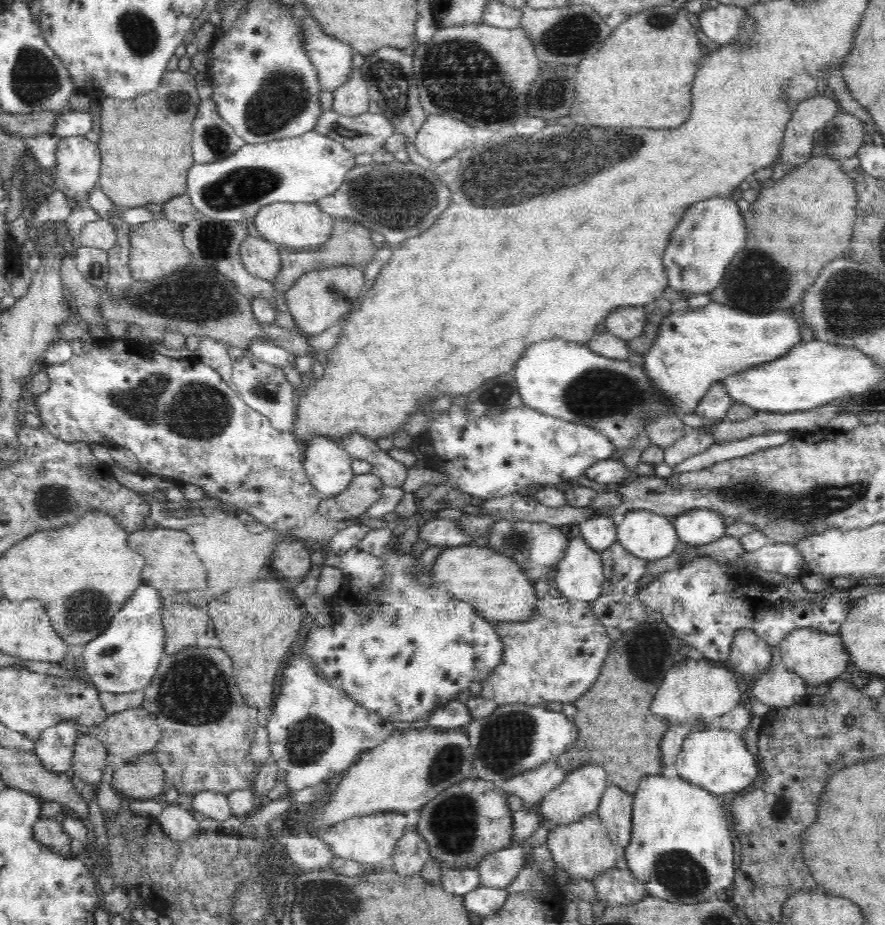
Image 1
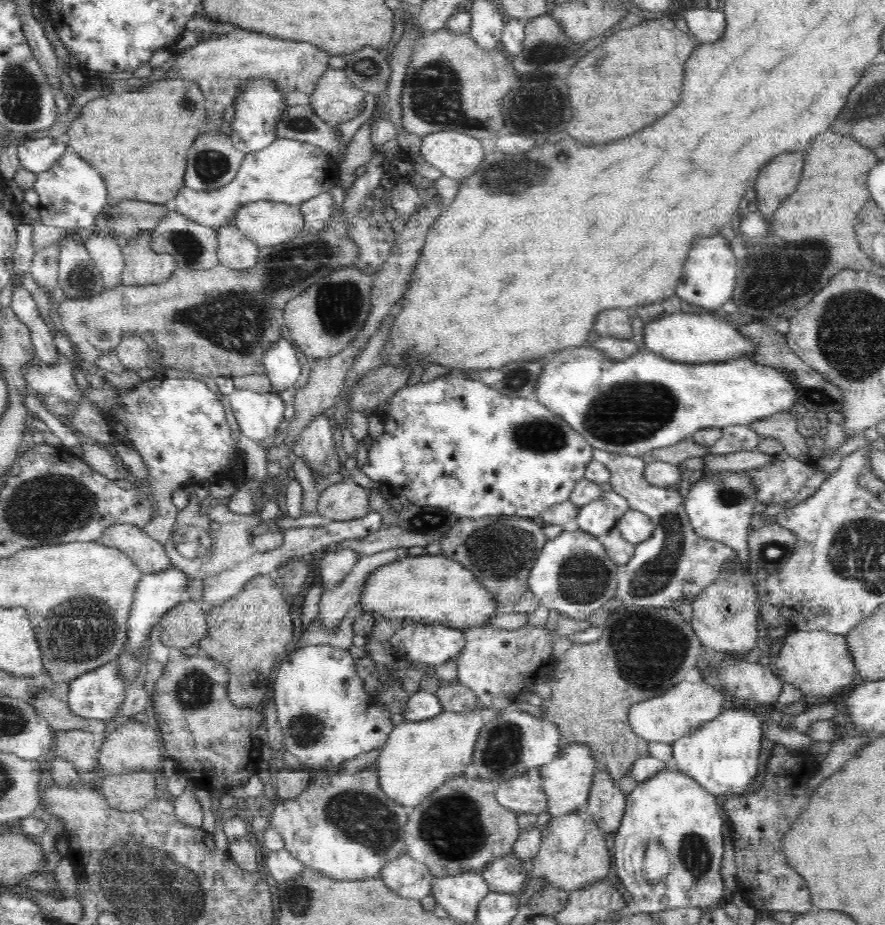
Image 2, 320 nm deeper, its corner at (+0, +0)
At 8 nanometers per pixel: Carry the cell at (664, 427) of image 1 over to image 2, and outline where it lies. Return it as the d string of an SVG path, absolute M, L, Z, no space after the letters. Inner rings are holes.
M744 450L741 452L726 455L710 455L703 457L705 461L705 471L715 473L716 471L750 471L752 468L762 468L772 462L773 456L762 452Z

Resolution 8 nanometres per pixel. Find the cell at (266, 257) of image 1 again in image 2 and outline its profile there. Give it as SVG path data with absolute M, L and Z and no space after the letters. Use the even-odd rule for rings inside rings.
M232 224L217 228L219 264L232 270L252 268L259 261L259 248Z

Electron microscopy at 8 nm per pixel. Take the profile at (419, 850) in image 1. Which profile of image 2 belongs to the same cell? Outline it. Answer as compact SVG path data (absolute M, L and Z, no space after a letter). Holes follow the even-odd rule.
M406 852L396 860L388 861L379 876L388 888L402 898L420 901L430 896L432 879L435 877L425 864L414 860Z

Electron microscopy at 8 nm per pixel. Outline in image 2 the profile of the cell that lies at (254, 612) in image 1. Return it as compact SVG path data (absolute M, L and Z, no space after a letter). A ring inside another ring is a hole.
M271 574L250 579L246 588L222 606L206 610L207 636L197 644L201 653L224 664L230 672L227 694L238 708L255 709L269 688L269 676L294 634L289 603Z

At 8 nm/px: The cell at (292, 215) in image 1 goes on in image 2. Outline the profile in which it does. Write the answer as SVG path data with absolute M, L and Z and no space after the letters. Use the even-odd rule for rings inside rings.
M260 200L240 206L231 224L259 248L270 248L303 234L304 223L299 206Z

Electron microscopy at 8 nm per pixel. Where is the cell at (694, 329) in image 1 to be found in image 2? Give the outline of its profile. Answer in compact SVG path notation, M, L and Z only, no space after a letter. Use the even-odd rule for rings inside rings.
M664 314L643 326L644 348L679 363L717 363L753 353L755 346L744 338L738 326L730 326L724 318L710 314Z

